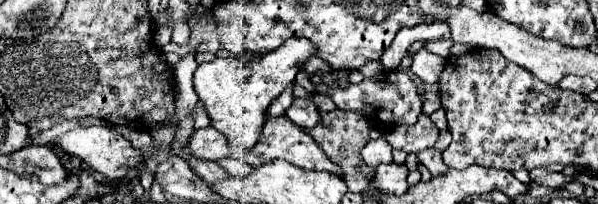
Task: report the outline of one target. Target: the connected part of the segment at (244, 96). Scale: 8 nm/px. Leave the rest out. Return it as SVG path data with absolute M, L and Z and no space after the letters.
M289 38L279 46L279 50L243 62L241 58L229 54L227 58L215 58L213 62L203 62L193 74L193 86L199 100L205 104L211 124L227 134L229 142L239 150L249 150L261 134L263 118L271 102L285 90L289 82L295 80L301 66L317 54L317 46L309 38Z

